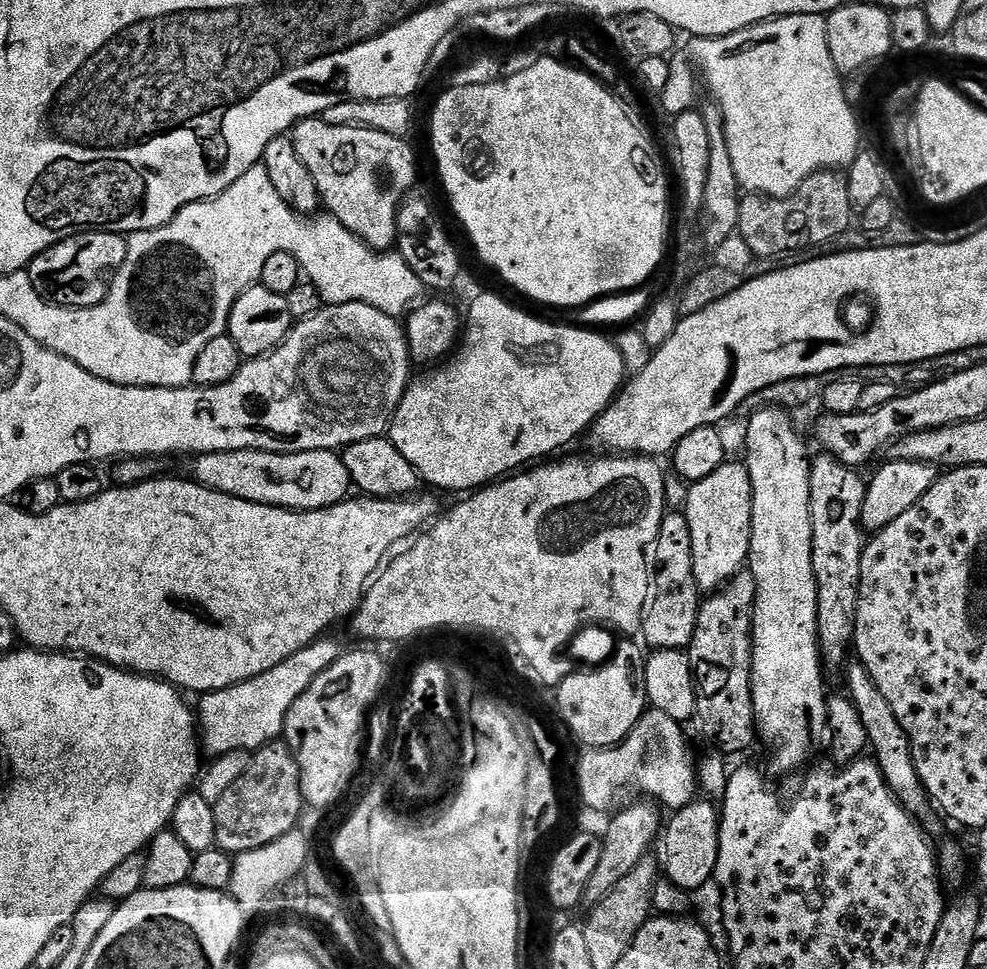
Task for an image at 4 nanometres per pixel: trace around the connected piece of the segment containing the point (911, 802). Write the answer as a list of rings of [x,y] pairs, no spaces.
[[[859,662],[852,663],[849,663],[846,668],[846,673],[848,672],[848,689],[846,692],[852,705],[858,710],[860,721],[868,735],[871,755],[874,757],[876,765],[882,770],[890,790],[900,799],[901,804],[909,812],[919,814],[924,807],[929,807],[930,801],[928,793],[924,790],[924,783],[920,781],[920,775],[916,773],[912,747],[906,738],[906,730],[902,730],[902,726],[898,726],[894,712],[890,710],[886,698],[882,698],[882,694],[874,686],[867,670],[864,669],[864,665]]]

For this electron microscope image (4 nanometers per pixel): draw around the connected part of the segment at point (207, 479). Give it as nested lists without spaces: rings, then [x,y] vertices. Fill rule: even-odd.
[[[339,451],[309,452],[205,452],[192,464],[191,479],[212,492],[230,494],[255,504],[290,508],[293,512],[313,512],[333,508],[349,499],[354,485]]]

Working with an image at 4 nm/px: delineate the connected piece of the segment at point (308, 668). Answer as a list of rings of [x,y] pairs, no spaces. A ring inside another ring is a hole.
[[[321,638],[307,644],[298,654],[286,658],[286,662],[278,662],[274,670],[266,670],[266,674],[258,674],[258,678],[250,678],[238,686],[230,686],[226,690],[209,692],[201,695],[200,712],[198,708],[198,732],[202,737],[202,748],[212,758],[217,758],[230,751],[253,750],[271,744],[283,733],[284,723],[288,717],[290,706],[306,694],[310,682],[322,674],[342,655],[342,647],[336,640]]]

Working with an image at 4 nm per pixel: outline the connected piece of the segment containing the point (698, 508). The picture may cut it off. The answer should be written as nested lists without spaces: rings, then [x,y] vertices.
[[[726,462],[722,466],[718,466],[718,470],[714,470],[714,474],[695,481],[688,488],[688,499],[684,501],[682,511],[690,522],[694,578],[698,582],[701,593],[714,593],[727,580],[737,576],[748,562],[750,538],[752,537],[752,487],[747,467],[743,463]]]

